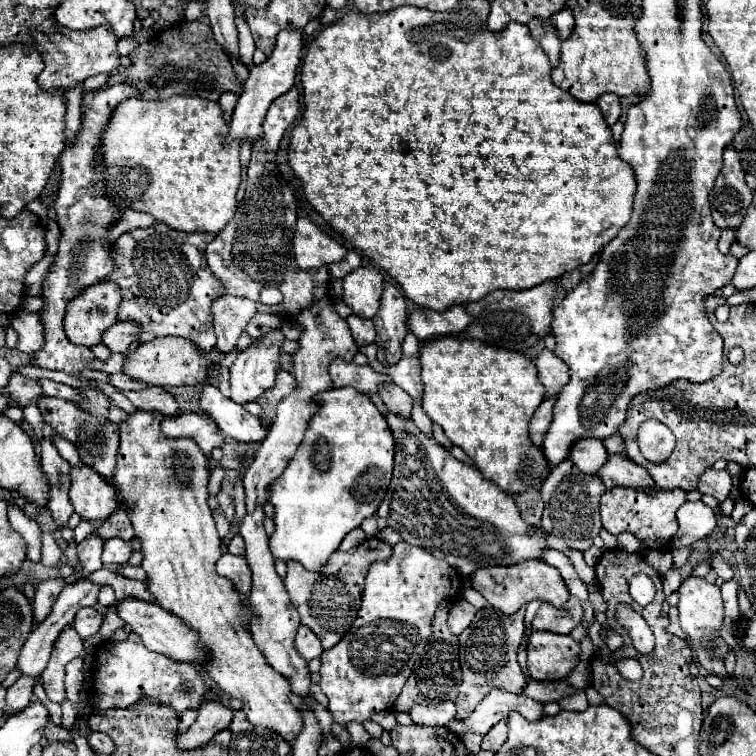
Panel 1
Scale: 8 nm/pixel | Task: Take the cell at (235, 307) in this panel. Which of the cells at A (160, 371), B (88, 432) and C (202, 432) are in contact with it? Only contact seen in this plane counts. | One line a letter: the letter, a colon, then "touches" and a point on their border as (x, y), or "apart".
A: touches (219, 351)
B: apart
C: apart

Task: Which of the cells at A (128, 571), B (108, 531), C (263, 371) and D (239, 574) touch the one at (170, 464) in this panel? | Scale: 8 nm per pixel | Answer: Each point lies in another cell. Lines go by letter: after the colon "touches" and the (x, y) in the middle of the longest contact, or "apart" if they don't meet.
A: touches (144, 573)
B: touches (130, 521)
C: apart
D: touches (229, 580)

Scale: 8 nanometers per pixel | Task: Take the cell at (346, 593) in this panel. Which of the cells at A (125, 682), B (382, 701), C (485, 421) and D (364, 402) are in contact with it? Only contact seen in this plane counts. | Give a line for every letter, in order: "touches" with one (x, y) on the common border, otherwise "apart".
A: apart
B: touches (361, 597)
C: apart
D: touches (309, 569)

